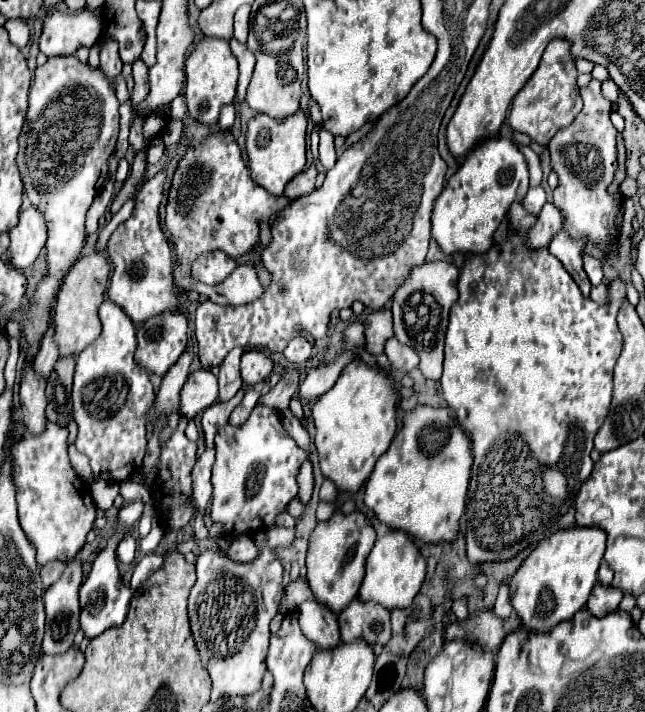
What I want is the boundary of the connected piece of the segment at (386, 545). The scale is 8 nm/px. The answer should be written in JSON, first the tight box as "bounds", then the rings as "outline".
{"bounds":[358,530,426,610],"outline":[[[390,530],[382,538],[376,540],[368,560],[366,560],[366,576],[360,586],[358,598],[362,602],[376,602],[382,604],[386,610],[408,608],[414,596],[420,592],[420,586],[426,576],[426,560],[420,556],[418,548],[410,540],[406,532]]]}

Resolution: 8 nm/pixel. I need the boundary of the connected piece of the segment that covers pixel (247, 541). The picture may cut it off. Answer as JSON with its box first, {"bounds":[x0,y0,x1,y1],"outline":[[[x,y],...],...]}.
{"bounds":[226,536,258,562],"outline":[[[238,536],[230,542],[226,556],[236,562],[252,562],[258,556],[258,546],[250,536]]]}

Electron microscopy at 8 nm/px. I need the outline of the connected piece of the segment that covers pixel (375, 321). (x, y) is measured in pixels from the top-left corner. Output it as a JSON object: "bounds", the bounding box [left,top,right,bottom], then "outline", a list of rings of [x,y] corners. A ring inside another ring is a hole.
{"bounds":[364,308,394,356],"outline":[[[382,308],[382,310],[376,310],[372,314],[368,314],[364,318],[364,326],[366,326],[366,352],[374,354],[374,356],[380,356],[384,352],[384,344],[390,336],[394,336],[394,330],[392,330],[392,312],[390,308]]]}

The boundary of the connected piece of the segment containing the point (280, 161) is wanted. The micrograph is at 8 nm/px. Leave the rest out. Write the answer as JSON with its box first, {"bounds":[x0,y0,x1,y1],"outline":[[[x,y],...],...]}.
{"bounds":[246,110,306,196],"outline":[[[298,110],[286,118],[272,118],[268,114],[256,114],[248,122],[246,154],[252,180],[266,188],[270,194],[280,196],[286,184],[304,170],[306,164],[306,114]]]}

